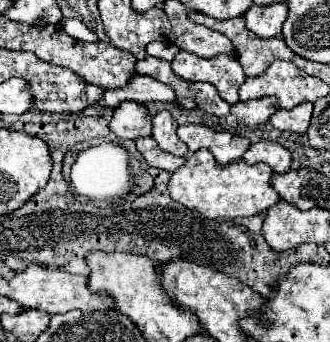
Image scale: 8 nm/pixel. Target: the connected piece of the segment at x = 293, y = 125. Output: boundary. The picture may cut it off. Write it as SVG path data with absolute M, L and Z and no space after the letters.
M301 103L289 111L279 109L269 121L275 129L279 131L295 131L295 133L303 133L309 127L311 121L311 111L313 111L313 103Z

